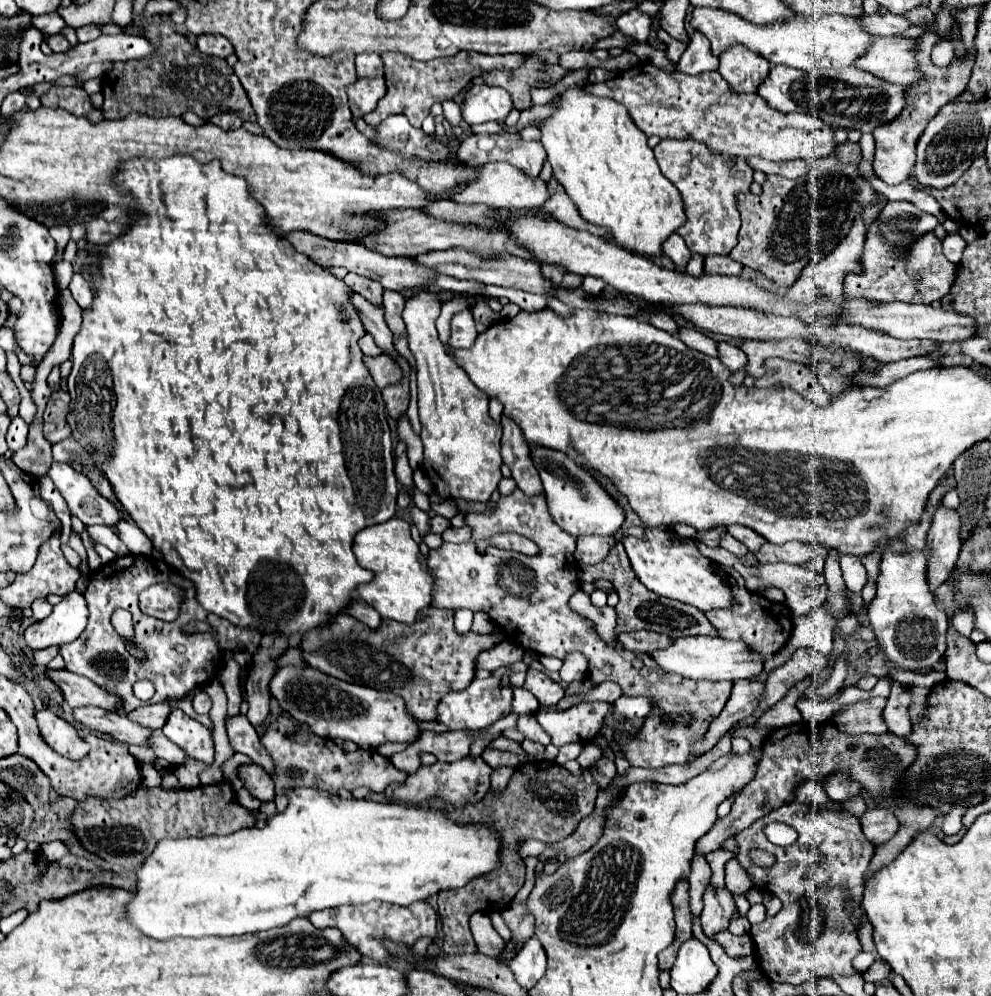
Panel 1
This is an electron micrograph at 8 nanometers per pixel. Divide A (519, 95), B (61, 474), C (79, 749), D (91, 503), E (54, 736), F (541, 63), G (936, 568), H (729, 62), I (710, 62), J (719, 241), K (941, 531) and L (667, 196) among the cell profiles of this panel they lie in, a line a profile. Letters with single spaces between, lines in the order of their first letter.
A F
B D
C E
G K
H
I
J
L

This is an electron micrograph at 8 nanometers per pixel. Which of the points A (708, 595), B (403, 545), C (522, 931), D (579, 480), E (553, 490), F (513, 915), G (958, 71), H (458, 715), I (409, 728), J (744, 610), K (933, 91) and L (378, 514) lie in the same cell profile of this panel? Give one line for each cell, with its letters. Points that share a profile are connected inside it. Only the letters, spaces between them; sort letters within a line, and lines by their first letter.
A
B
C F
D E
G K
H
I
J
L

